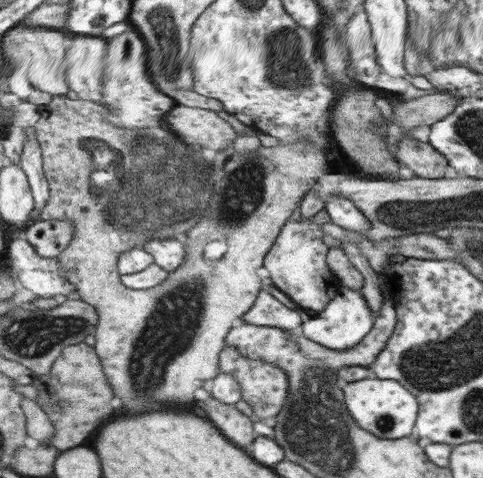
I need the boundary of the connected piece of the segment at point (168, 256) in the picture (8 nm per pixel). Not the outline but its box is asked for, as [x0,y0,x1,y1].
[142,239,187,273]

